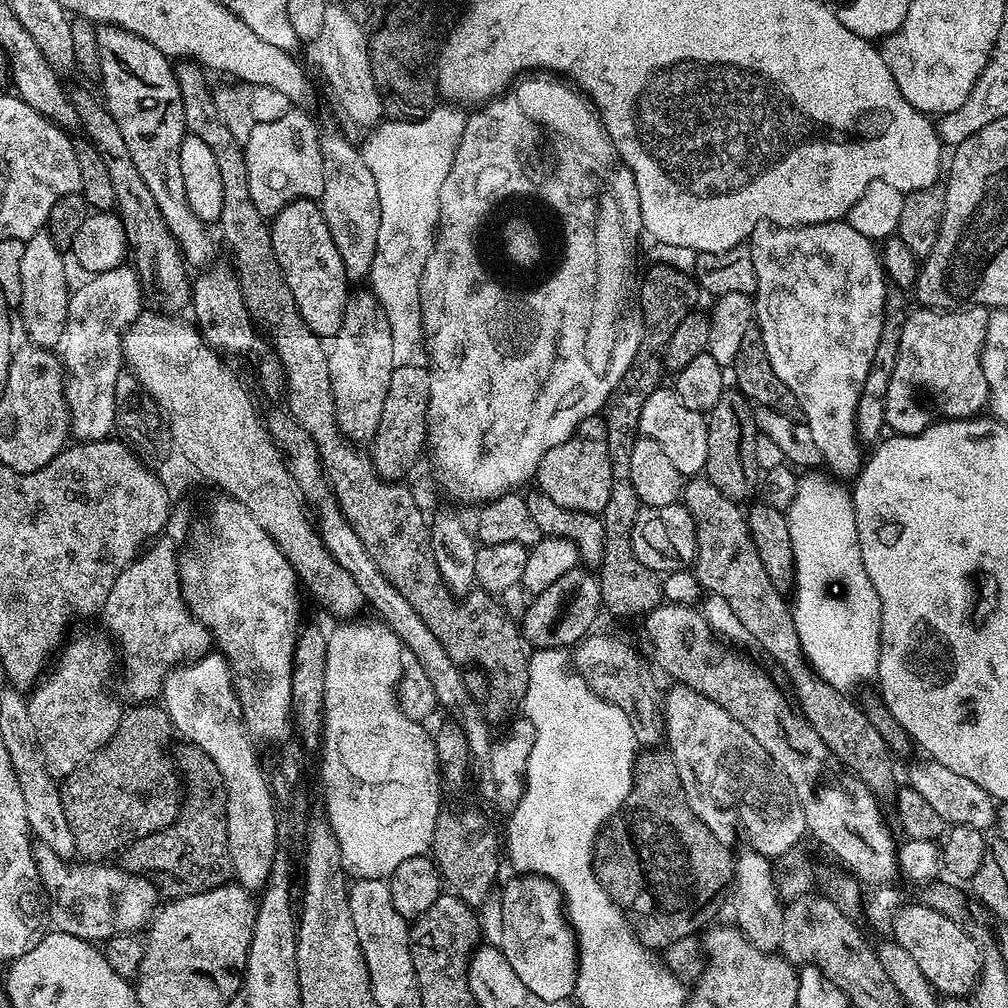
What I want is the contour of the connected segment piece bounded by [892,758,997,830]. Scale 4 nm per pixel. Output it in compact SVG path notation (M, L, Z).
M904 758L902 762L897 761L892 767L892 779L895 785L899 787L905 787L914 789L918 794L922 795L922 798L933 807L934 812L938 814L940 818L944 820L946 824L954 825L968 825L974 826L981 830L991 829L995 825L995 819L997 817L997 805L992 796L986 794L986 790L982 790L976 782L965 778L962 774L956 774L949 767L942 766L942 764L933 758L920 758L922 760L906 760L910 758Z

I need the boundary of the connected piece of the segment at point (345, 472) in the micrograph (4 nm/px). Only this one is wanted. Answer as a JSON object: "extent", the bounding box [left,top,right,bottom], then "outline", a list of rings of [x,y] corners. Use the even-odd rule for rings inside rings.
{"extent":[174,58,476,667],"outline":[[[187,58],[181,59],[175,65],[174,71],[182,98],[184,127],[191,135],[202,138],[202,142],[206,142],[206,146],[210,146],[210,150],[214,150],[214,158],[218,161],[218,175],[222,177],[222,214],[218,221],[218,229],[220,228],[221,234],[228,239],[228,248],[232,251],[233,258],[236,259],[234,268],[238,273],[238,287],[240,293],[244,296],[244,306],[248,308],[255,323],[260,326],[265,324],[268,327],[269,334],[272,335],[273,349],[271,348],[271,351],[279,360],[280,367],[284,369],[282,384],[286,392],[288,388],[288,408],[293,412],[291,415],[294,417],[295,423],[317,448],[323,473],[331,487],[331,495],[336,500],[341,513],[345,516],[346,522],[353,527],[354,533],[358,534],[358,538],[362,540],[362,544],[374,558],[374,562],[378,564],[379,570],[389,580],[389,584],[394,586],[406,598],[407,602],[410,602],[410,605],[418,612],[418,617],[422,618],[430,632],[438,638],[438,642],[442,644],[450,660],[459,667],[466,666],[468,663],[472,664],[476,652],[472,649],[472,644],[468,644],[468,640],[472,640],[472,636],[476,636],[476,628],[468,628],[468,620],[460,620],[460,632],[456,632],[456,620],[452,620],[452,604],[448,604],[448,600],[440,600],[440,596],[444,596],[444,592],[440,592],[440,588],[436,588],[436,584],[441,584],[443,580],[435,560],[428,560],[431,533],[424,536],[424,529],[429,527],[430,524],[428,520],[420,524],[420,519],[424,516],[416,516],[416,511],[421,508],[421,505],[418,500],[412,497],[410,489],[403,488],[405,486],[403,483],[382,479],[376,472],[376,467],[372,465],[371,455],[364,453],[363,456],[360,453],[363,451],[357,445],[349,442],[338,430],[336,415],[334,414],[334,396],[330,390],[328,353],[325,345],[320,345],[323,344],[321,337],[314,335],[310,326],[306,326],[302,314],[298,314],[294,294],[290,294],[290,286],[286,286],[286,278],[282,274],[282,270],[278,266],[278,258],[274,254],[272,229],[269,221],[258,210],[258,206],[254,206],[254,198],[250,198],[250,177],[246,174],[243,143],[228,129],[225,117],[217,105],[213,89],[208,89],[209,73],[195,60]]]}

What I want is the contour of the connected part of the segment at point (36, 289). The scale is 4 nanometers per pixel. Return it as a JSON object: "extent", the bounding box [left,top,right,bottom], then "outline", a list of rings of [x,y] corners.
{"extent":[18,230,68,349],"outline":[[[48,230],[35,232],[24,241],[22,250],[22,302],[18,305],[20,320],[24,323],[24,332],[31,343],[43,348],[55,349],[64,335],[64,323],[68,313],[68,272],[64,269],[64,260],[52,241]]]}

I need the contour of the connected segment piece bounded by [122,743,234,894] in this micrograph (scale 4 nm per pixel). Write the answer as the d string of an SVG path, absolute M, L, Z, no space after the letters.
M185 743L178 756L178 771L186 795L176 821L160 832L134 840L123 849L122 867L127 872L149 877L157 885L176 884L176 892L208 892L233 879L232 859L228 853L228 795L218 774L218 766L200 748Z

